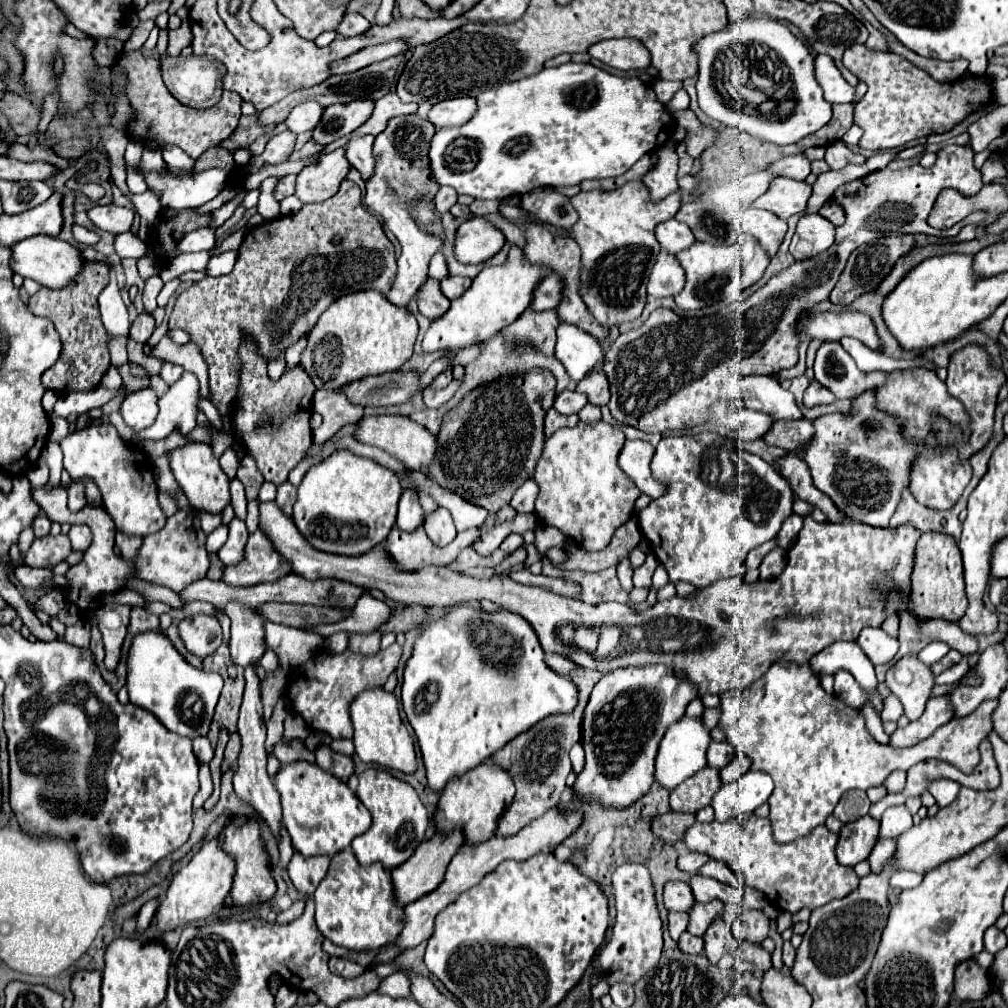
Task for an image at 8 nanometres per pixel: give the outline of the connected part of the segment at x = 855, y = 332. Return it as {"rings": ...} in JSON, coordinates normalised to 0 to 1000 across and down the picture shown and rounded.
{"rings":[[[850,309],[836,311],[813,311],[797,314],[795,326],[801,326],[805,336],[814,338],[834,338],[836,334],[848,334],[866,348],[874,348],[874,338],[870,334],[868,322],[862,313]]]}

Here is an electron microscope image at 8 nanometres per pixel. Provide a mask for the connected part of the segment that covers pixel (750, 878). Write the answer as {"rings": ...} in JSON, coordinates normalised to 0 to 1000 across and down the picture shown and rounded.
{"rings":[[[743,807],[721,816],[688,816],[682,822],[678,836],[688,846],[699,846],[703,852],[723,858],[737,880],[747,880],[759,886],[765,898],[775,904],[783,904],[785,908],[799,900],[809,902],[826,892],[838,890],[852,878],[852,870],[848,868],[846,860],[836,860],[830,856],[830,828],[818,818],[807,822],[803,830],[795,830],[783,838],[773,838],[767,834],[763,813]]]}

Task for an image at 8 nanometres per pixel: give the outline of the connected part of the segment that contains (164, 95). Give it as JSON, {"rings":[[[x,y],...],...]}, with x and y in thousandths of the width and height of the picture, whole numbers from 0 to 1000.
{"rings":[[[122,51],[114,59],[112,72],[124,72],[124,94],[130,104],[130,116],[126,120],[126,136],[138,140],[146,148],[160,148],[162,144],[180,146],[189,158],[199,156],[207,146],[215,146],[235,126],[239,116],[239,96],[229,90],[221,90],[219,100],[203,110],[180,104],[164,86],[160,78],[160,59],[146,57],[140,51]]]}

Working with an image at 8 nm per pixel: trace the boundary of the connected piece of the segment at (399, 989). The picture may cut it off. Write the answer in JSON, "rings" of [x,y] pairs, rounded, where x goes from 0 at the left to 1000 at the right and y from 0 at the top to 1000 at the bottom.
{"rings":[[[390,965],[388,969],[380,971],[376,977],[376,985],[386,989],[404,989],[406,987],[406,971],[400,965]]]}

